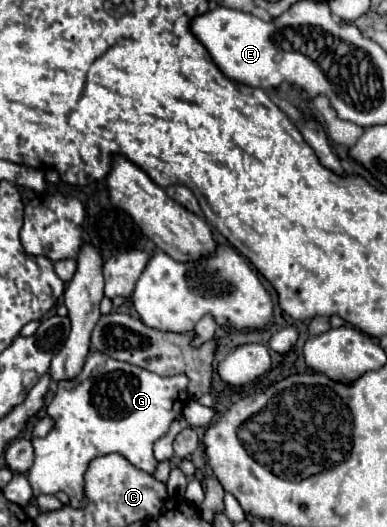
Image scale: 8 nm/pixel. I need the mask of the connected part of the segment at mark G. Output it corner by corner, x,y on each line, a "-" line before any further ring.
92,351
84,371
72,383
58,383
58,391
46,409
56,421
54,429
44,439
32,439
36,457
28,471
28,481
34,495
64,491
70,497
70,505
82,509
86,503
84,473
92,459
108,453
120,453
136,469
154,473
158,461
152,455
152,445
168,433
170,423
182,413
188,401
186,387
186,375
160,377

